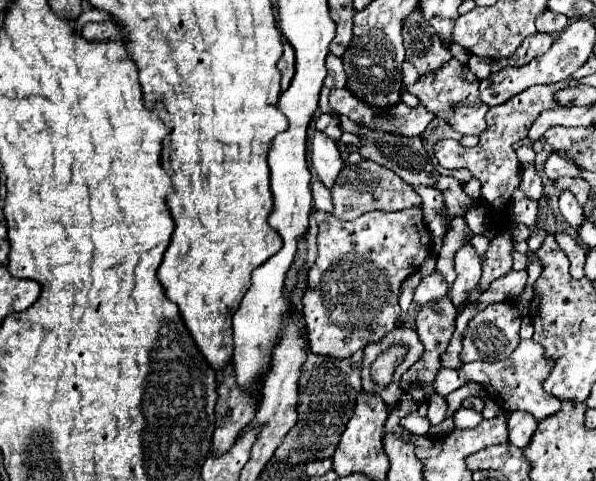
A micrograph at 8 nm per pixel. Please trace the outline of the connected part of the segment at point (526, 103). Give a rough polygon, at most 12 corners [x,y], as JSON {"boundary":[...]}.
{"boundary":[[579,81],[535,85],[491,107],[479,145],[435,143],[447,169],[481,179],[481,201],[503,231],[519,189],[515,147],[553,93]]}

